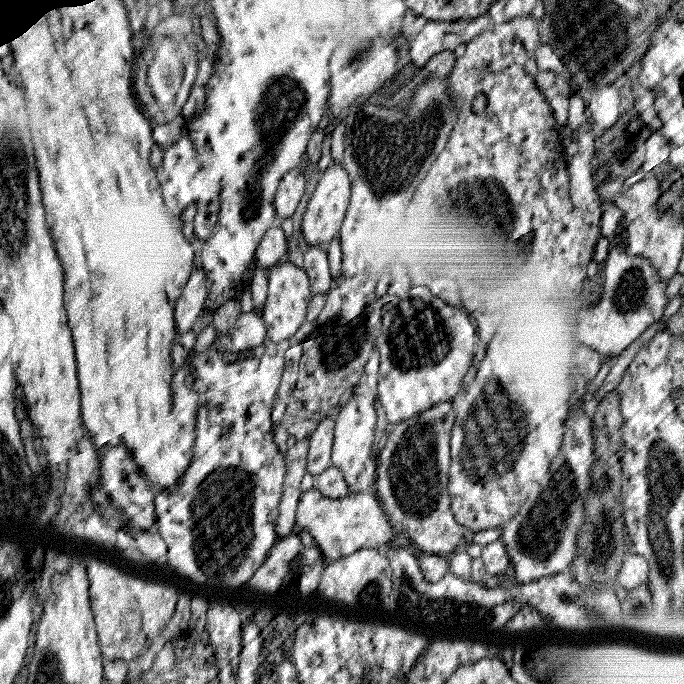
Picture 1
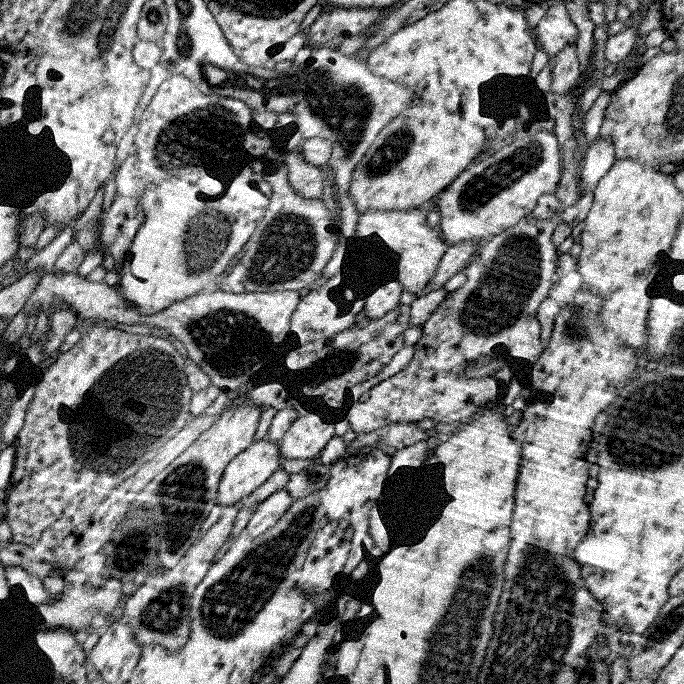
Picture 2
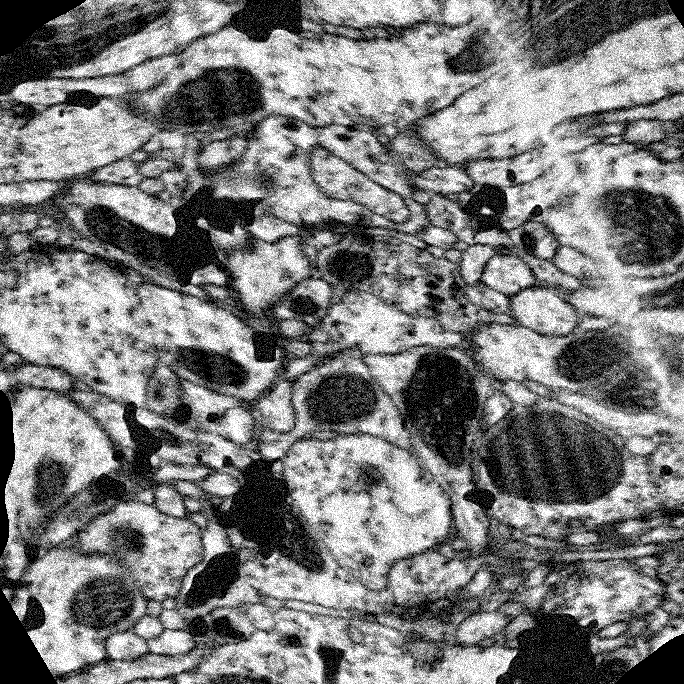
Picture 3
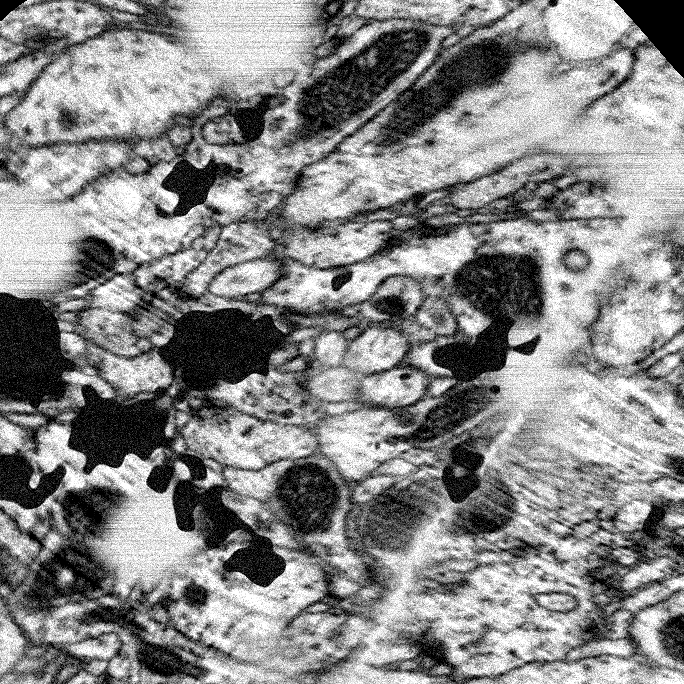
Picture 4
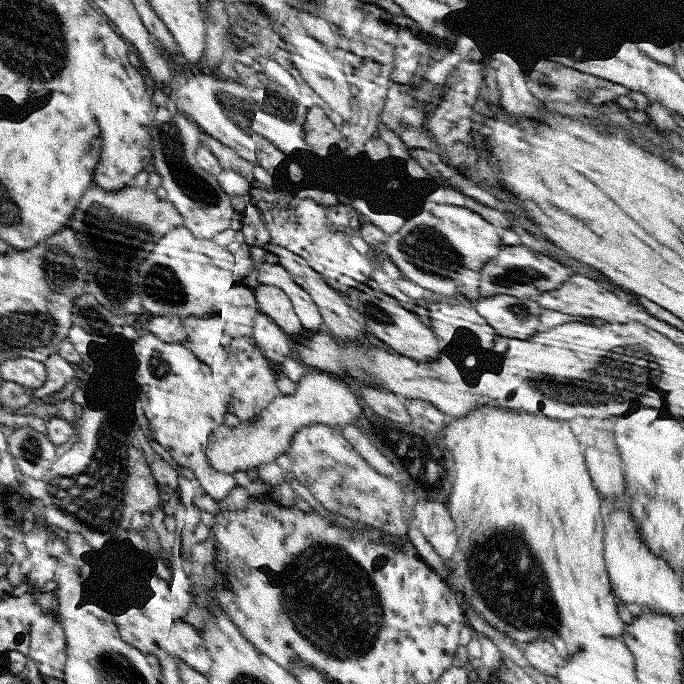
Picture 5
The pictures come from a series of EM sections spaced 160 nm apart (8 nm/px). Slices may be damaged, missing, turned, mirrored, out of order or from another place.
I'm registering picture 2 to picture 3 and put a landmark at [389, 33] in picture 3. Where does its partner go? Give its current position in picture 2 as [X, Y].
[598, 489]

